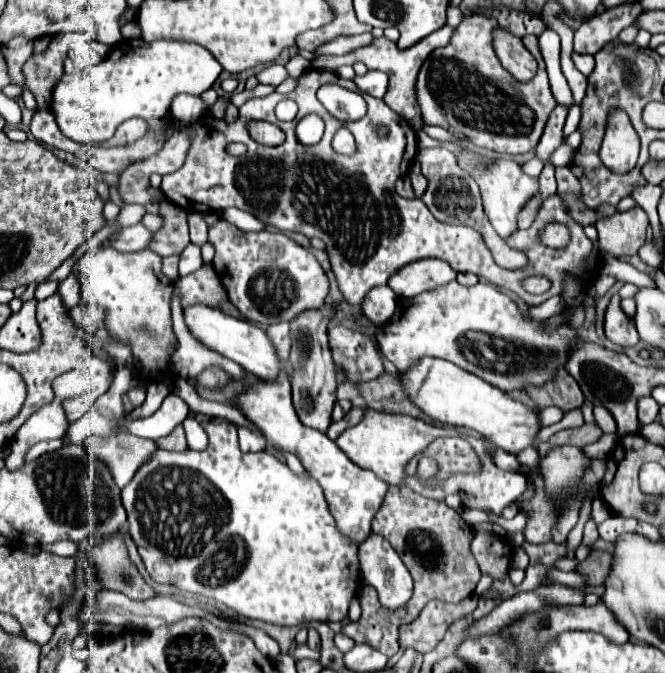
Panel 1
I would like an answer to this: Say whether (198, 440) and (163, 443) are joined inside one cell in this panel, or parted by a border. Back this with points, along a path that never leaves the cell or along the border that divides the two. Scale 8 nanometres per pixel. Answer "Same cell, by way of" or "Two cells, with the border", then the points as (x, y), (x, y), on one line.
Two cells, with the border (184, 423), (184, 429), (189, 449)

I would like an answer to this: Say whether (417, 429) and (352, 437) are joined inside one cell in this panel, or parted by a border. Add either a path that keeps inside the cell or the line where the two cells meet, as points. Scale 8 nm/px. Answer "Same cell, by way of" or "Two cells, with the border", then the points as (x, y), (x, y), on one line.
Same cell, by way of (384, 434)

